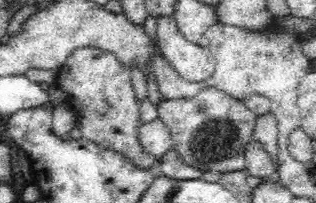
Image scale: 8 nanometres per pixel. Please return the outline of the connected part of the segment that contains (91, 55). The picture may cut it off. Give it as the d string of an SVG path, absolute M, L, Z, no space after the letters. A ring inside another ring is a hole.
M76 49L62 65L62 73L56 75L54 85L62 91L64 105L72 109L74 129L80 131L82 139L122 153L140 169L156 171L158 159L148 155L140 143L140 101L134 95L130 75L132 73L118 65L108 53L98 49Z

